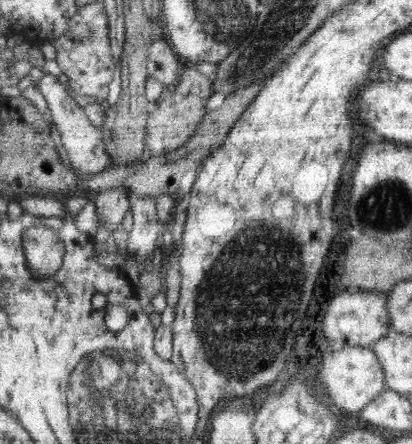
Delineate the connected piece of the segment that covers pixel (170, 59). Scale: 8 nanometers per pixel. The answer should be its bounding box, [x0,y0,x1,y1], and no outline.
[148,38,182,87]

